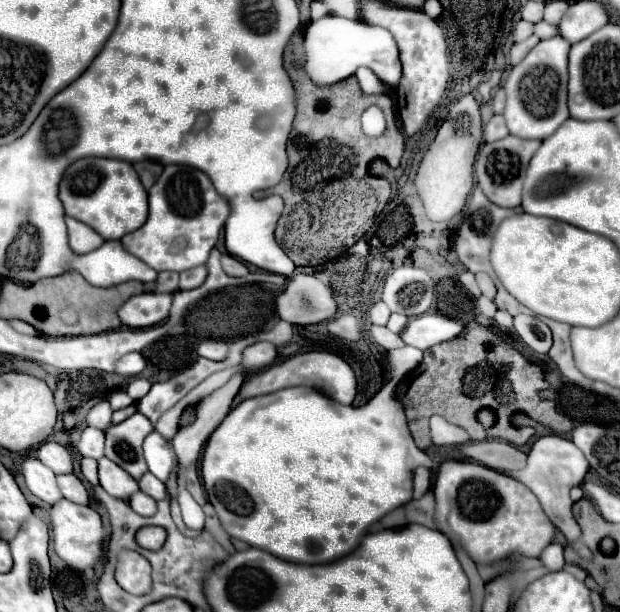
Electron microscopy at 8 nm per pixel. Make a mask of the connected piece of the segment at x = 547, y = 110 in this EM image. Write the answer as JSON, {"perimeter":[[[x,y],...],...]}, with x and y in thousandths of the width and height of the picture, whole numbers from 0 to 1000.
{"perimeter":[[[905,59],[873,65],[847,92],[847,98],[824,114],[824,121],[815,134],[818,173],[815,173],[811,190],[818,196],[818,209],[827,222],[879,229],[918,193],[918,176],[915,176],[915,88],[918,88],[918,78],[921,78],[921,72]]]}

